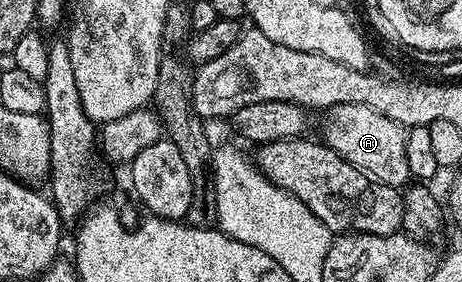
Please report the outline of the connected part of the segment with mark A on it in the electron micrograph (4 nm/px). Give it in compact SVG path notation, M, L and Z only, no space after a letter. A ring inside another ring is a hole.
M333 105L323 114L324 144L330 146L346 163L358 167L367 177L373 177L378 183L388 185L391 189L400 189L407 186L410 181L410 166L406 161L406 129L394 119L382 115L370 105Z

